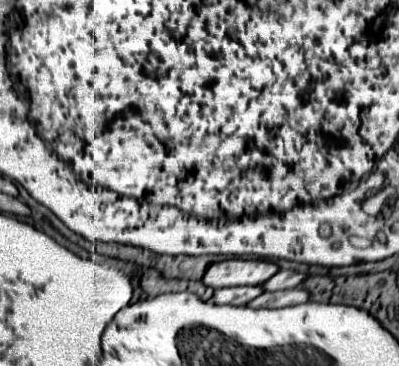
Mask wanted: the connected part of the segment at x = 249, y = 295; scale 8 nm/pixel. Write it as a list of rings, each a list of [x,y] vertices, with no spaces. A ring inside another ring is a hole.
[[[236,286],[236,288],[220,288],[214,290],[212,302],[214,304],[230,304],[230,306],[244,306],[256,296],[260,296],[264,290],[262,286]]]

